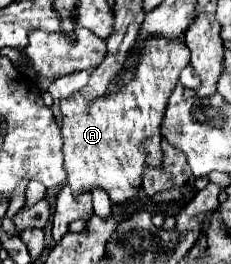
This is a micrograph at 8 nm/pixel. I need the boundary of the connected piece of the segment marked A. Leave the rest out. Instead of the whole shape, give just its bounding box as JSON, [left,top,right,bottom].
[61,37,189,207]

